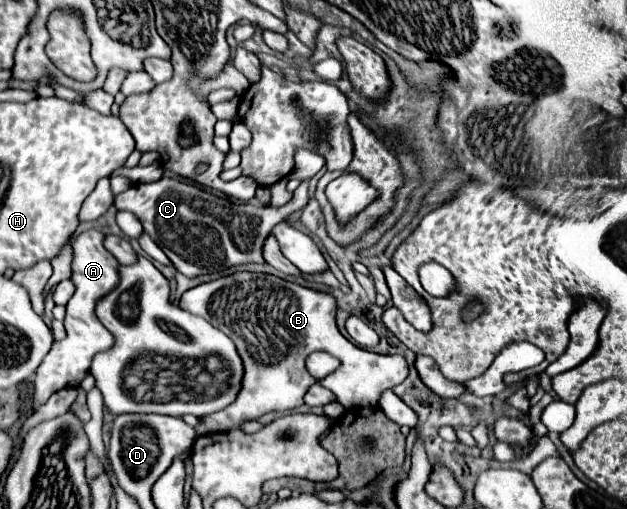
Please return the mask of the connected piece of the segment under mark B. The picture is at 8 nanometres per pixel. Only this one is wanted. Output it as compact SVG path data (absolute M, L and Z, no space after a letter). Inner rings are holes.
M234 273L234 275L228 275L228 277L198 285L198 287L194 287L194 289L190 289L182 295L180 307L194 313L194 315L204 317L214 327L224 331L236 343L236 349L238 349L238 353L244 361L244 381L242 381L242 391L238 393L238 399L232 405L228 405L224 411L218 411L218 413L212 413L208 417L200 419L200 425L196 427L198 435L238 429L240 423L258 419L264 413L288 411L288 409L296 409L296 407L304 405L306 391L310 389L310 385L316 383L316 379L306 371L304 361L314 351L328 351L328 353L332 353L334 357L338 357L342 361L342 365L332 375L322 379L320 383L326 389L330 389L336 395L338 403L342 403L348 409L350 407L376 407L378 401L380 401L382 391L400 385L408 377L408 365L406 365L402 355L370 353L370 351L350 343L338 331L338 325L336 325L336 299L332 299L332 295L300 287L296 283L284 281L284 279L274 277L274 275Z

